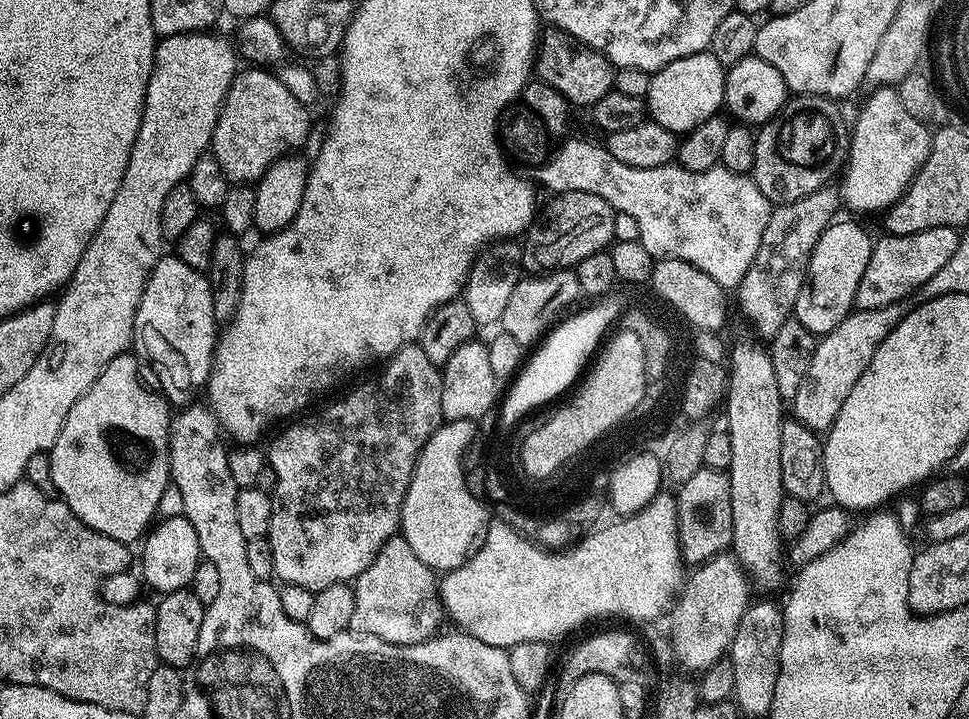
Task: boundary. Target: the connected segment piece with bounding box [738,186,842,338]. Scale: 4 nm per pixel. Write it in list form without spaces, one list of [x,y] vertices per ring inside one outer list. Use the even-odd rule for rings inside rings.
[[[835,187],[819,188],[814,194],[804,196],[792,204],[781,204],[773,207],[770,222],[766,222],[766,230],[762,230],[762,246],[758,246],[758,254],[754,254],[754,262],[750,270],[742,278],[738,295],[740,295],[740,308],[756,326],[764,338],[771,338],[778,334],[782,322],[793,319],[798,298],[805,291],[808,279],[808,263],[810,254],[822,238],[822,234],[828,229],[829,224],[837,219],[842,208],[842,197]]]

